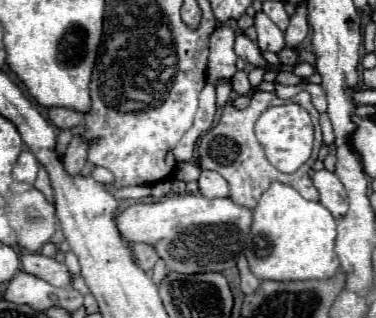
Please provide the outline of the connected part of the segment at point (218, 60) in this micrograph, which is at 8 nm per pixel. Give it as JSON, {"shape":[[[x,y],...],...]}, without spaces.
{"shape":[[[218,24],[210,38],[210,58],[208,58],[208,82],[216,86],[218,80],[230,82],[236,74],[236,54],[234,54],[236,34],[228,24]]]}

